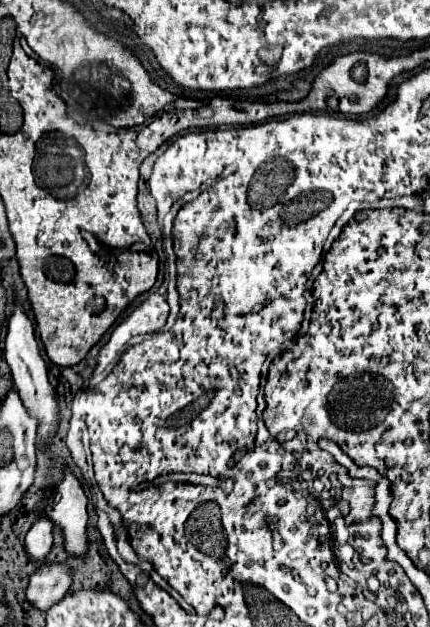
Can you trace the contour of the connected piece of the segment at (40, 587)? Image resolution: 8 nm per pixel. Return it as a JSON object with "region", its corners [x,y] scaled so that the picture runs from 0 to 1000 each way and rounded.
{"region":[[[119,898],[95,901],[67,927],[63,955],[95,974],[109,974],[128,962],[137,962],[165,936],[165,914],[160,901],[151,898]]]}

